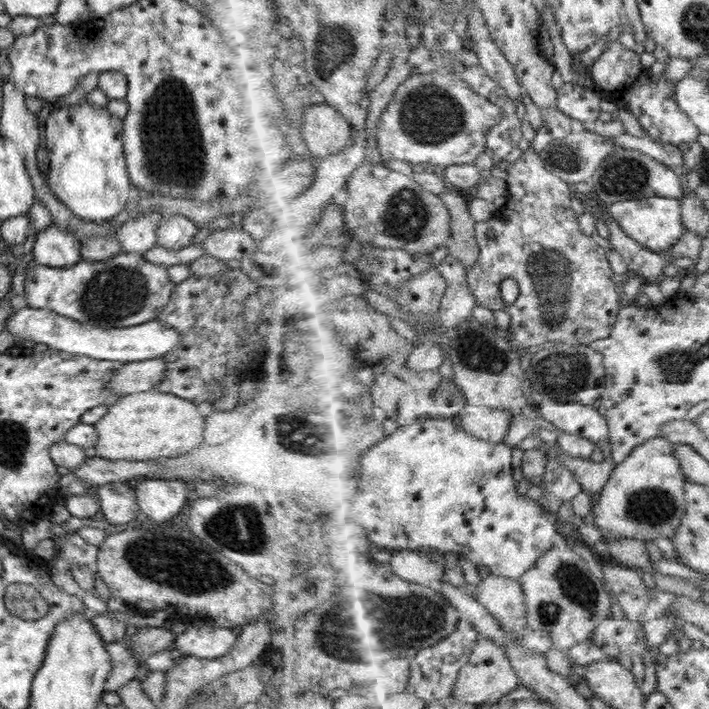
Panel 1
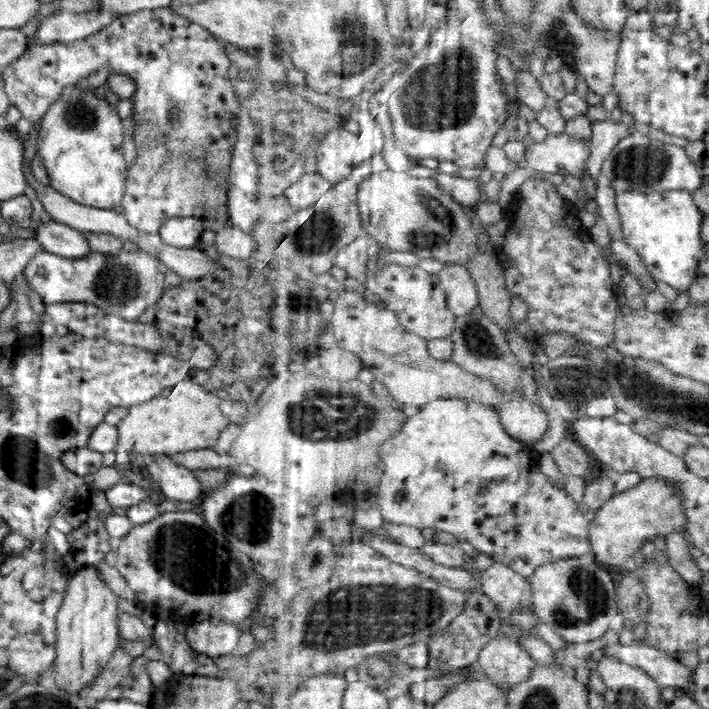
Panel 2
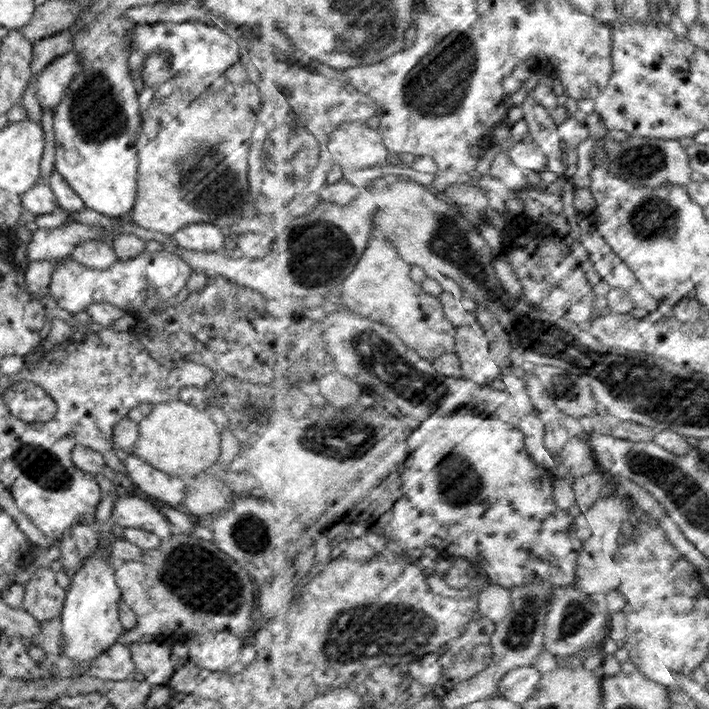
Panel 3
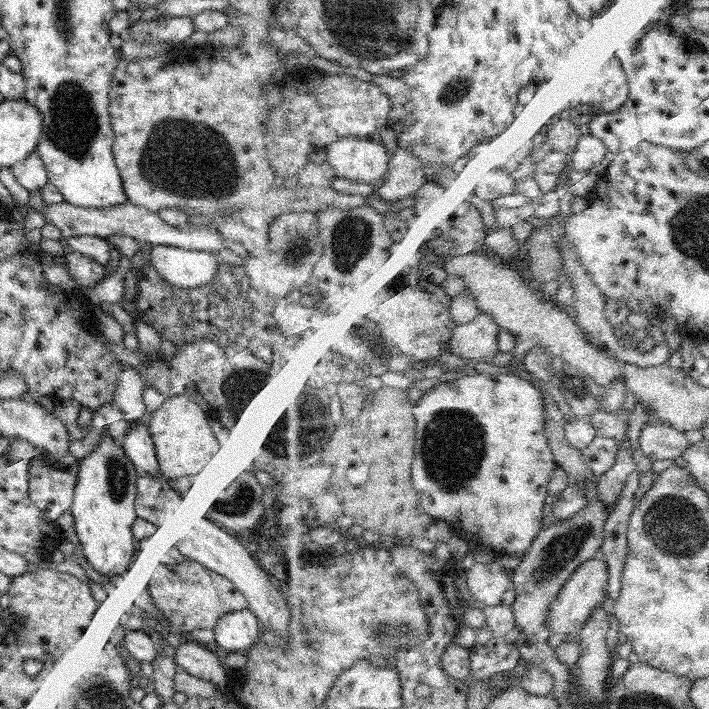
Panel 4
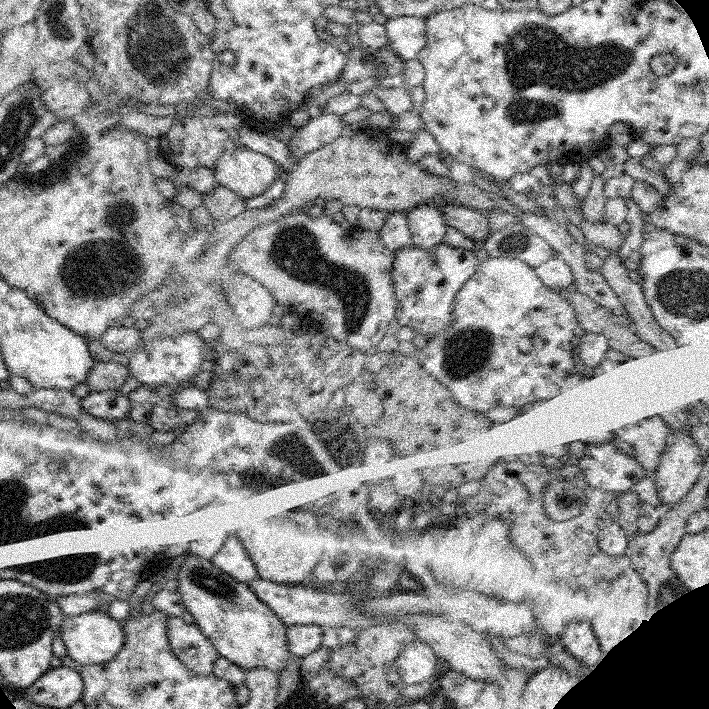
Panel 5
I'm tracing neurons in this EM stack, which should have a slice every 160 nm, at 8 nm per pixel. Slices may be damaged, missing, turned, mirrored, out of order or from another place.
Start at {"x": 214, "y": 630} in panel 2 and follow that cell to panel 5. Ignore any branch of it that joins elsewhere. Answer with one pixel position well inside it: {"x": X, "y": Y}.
{"x": 417, "y": 662}

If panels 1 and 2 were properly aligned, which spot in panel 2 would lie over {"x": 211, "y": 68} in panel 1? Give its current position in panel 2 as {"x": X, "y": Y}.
{"x": 209, "y": 80}

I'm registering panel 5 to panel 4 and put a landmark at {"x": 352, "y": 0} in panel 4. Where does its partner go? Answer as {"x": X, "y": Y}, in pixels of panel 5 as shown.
{"x": 135, "y": 50}

